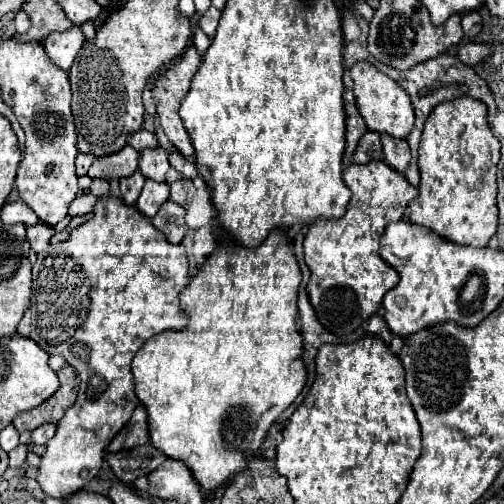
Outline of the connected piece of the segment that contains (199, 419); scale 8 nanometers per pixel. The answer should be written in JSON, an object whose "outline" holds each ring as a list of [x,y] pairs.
{"outline":[[[272,229],[266,241],[254,249],[236,243],[216,245],[180,293],[180,305],[190,315],[188,325],[154,335],[132,361],[136,393],[148,411],[152,445],[166,457],[186,461],[206,495],[216,491],[238,469],[246,467],[248,459],[262,445],[270,425],[306,385],[302,333],[296,327],[300,281],[296,255],[282,229]]]}

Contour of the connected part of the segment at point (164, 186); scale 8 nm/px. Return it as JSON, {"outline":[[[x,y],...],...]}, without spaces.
{"outline":[[[146,179],[136,205],[138,205],[138,209],[144,215],[154,217],[158,213],[158,209],[162,207],[162,203],[168,199],[168,193],[170,193],[170,185],[166,181],[164,183],[156,183],[156,181]]]}

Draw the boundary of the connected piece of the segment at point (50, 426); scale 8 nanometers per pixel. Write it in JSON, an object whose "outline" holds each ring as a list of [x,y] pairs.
{"outline":[[[46,423],[46,425],[40,425],[38,429],[34,429],[32,441],[28,443],[28,449],[30,449],[32,445],[44,445],[44,443],[48,443],[48,439],[54,437],[56,427],[58,427],[58,425],[54,425],[54,423]]]}

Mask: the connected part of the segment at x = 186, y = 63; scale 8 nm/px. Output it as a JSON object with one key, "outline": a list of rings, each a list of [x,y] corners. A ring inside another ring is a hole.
{"outline":[[[194,45],[186,47],[184,55],[178,57],[176,61],[172,61],[172,63],[156,77],[154,87],[152,87],[152,97],[154,97],[154,105],[156,105],[156,113],[158,113],[160,125],[162,125],[162,129],[166,131],[166,135],[170,137],[170,141],[174,143],[174,147],[176,147],[184,157],[192,157],[192,155],[194,155],[194,145],[192,145],[192,141],[190,141],[190,135],[186,133],[184,121],[182,121],[180,115],[178,115],[178,107],[180,107],[180,101],[184,99],[184,95],[186,95],[188,89],[190,89],[190,81],[192,81],[194,73],[198,71],[200,61],[202,61],[202,57],[200,57],[198,49],[196,49]]]}

